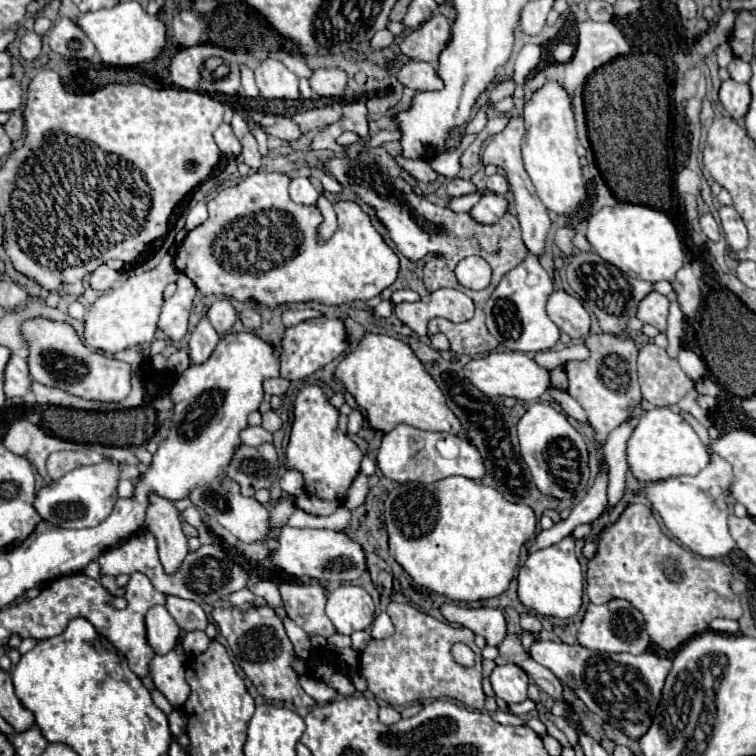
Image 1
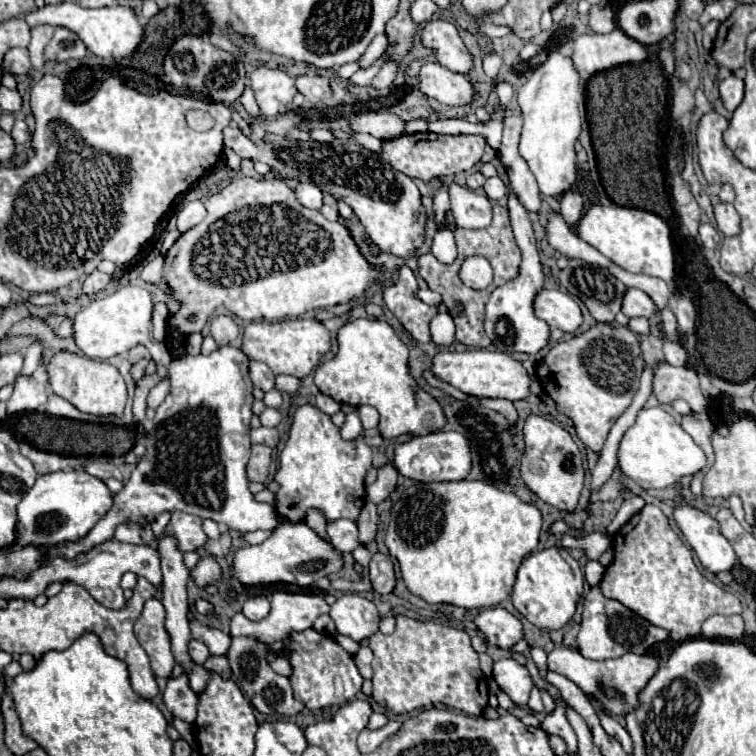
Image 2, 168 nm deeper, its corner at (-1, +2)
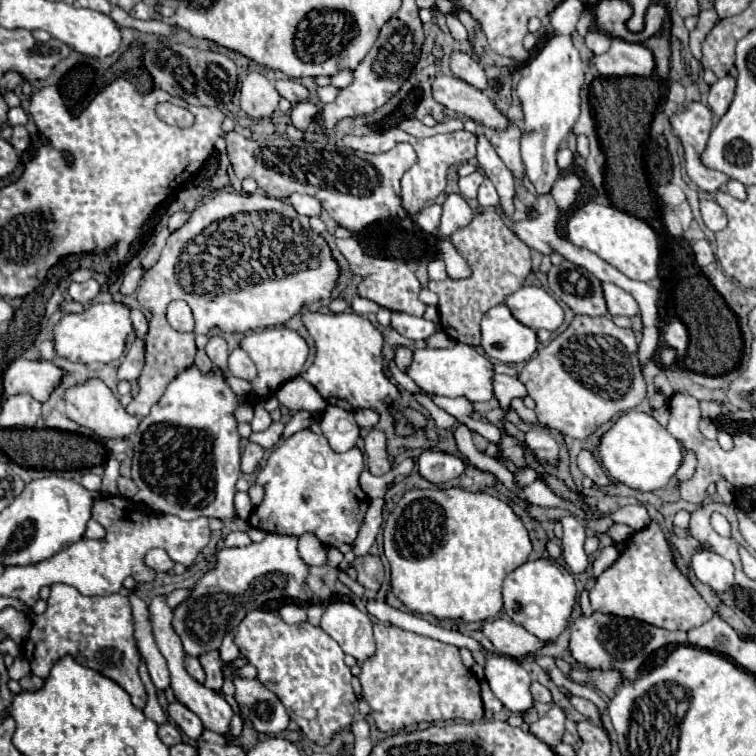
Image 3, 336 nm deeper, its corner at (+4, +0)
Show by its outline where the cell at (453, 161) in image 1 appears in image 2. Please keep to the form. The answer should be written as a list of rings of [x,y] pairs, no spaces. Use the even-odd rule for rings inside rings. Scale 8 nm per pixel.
[[[453,182],[449,186],[449,198],[451,214],[457,228],[487,228],[491,224],[493,210],[485,194]]]

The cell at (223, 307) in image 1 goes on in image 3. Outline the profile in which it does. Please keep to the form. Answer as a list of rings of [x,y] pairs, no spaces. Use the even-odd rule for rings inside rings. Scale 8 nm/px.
[[[212,336],[208,340],[208,344],[206,344],[204,350],[210,356],[210,360],[212,360],[214,366],[226,368],[226,362],[228,362],[228,354],[230,352],[228,352],[228,344],[226,344],[226,340],[222,336]]]

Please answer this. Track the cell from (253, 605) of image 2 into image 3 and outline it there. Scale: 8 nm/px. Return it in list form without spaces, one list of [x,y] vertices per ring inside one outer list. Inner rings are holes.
[[[252,610],[236,630],[240,656],[258,668],[258,680],[278,694],[288,716],[316,744],[328,744],[334,732],[352,726],[356,696],[352,692],[352,674],[344,664],[344,652],[338,642],[310,622],[286,624],[274,612]]]

